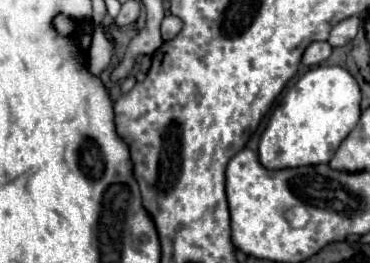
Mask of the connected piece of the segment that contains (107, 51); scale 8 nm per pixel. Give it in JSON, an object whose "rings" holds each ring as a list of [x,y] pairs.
{"rings":[[[97,24],[93,42],[89,48],[89,70],[95,76],[101,76],[103,70],[111,64],[111,58],[115,56],[115,40],[105,38],[105,24]]]}

